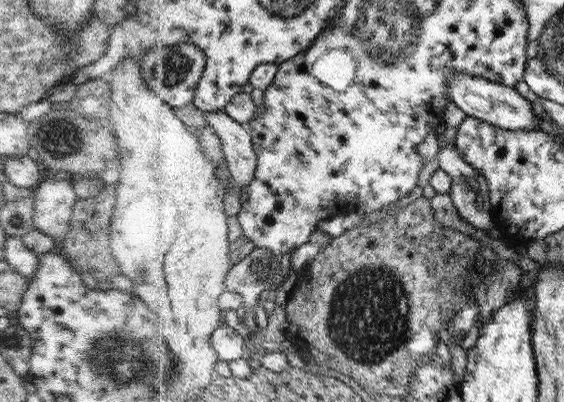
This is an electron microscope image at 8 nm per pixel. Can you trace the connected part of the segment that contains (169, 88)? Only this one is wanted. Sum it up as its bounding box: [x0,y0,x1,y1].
[140,44,207,108]

